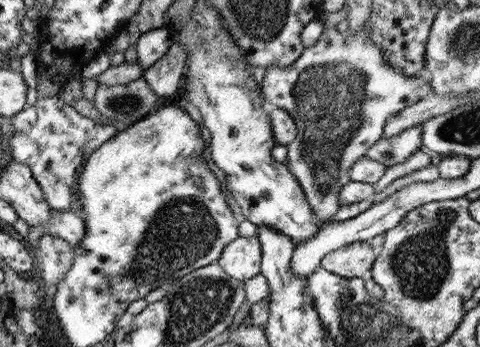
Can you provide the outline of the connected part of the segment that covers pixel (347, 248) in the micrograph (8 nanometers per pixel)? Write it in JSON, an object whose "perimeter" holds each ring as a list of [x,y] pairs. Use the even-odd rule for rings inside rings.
{"perimeter":[[[355,241],[330,251],[321,258],[319,266],[339,277],[365,277],[375,259],[373,249],[368,241]]]}

